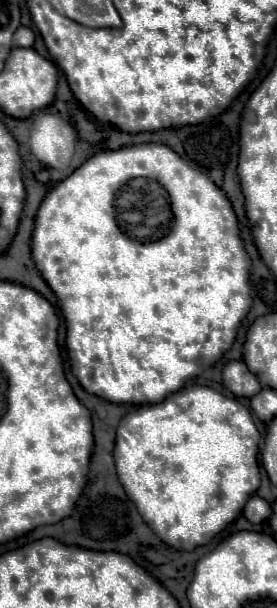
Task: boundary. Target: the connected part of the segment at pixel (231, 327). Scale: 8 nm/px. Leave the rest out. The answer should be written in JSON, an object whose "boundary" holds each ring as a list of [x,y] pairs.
{"boundary":[[[146,143],[146,145],[122,147],[116,151],[102,151],[90,157],[84,165],[80,165],[70,177],[60,181],[46,195],[46,199],[42,201],[36,213],[36,223],[34,223],[34,233],[32,233],[32,259],[38,273],[50,285],[50,289],[56,293],[60,301],[60,309],[64,313],[66,327],[68,327],[66,345],[70,349],[68,355],[70,355],[74,377],[80,381],[80,385],[88,393],[98,395],[112,403],[144,405],[144,403],[164,401],[164,397],[178,391],[186,379],[198,377],[204,369],[216,363],[232,347],[240,321],[246,317],[252,305],[252,297],[248,289],[250,287],[248,273],[250,273],[252,263],[242,245],[238,219],[228,197],[208,177],[204,177],[204,173],[200,173],[198,169],[192,169],[168,145]]]}

